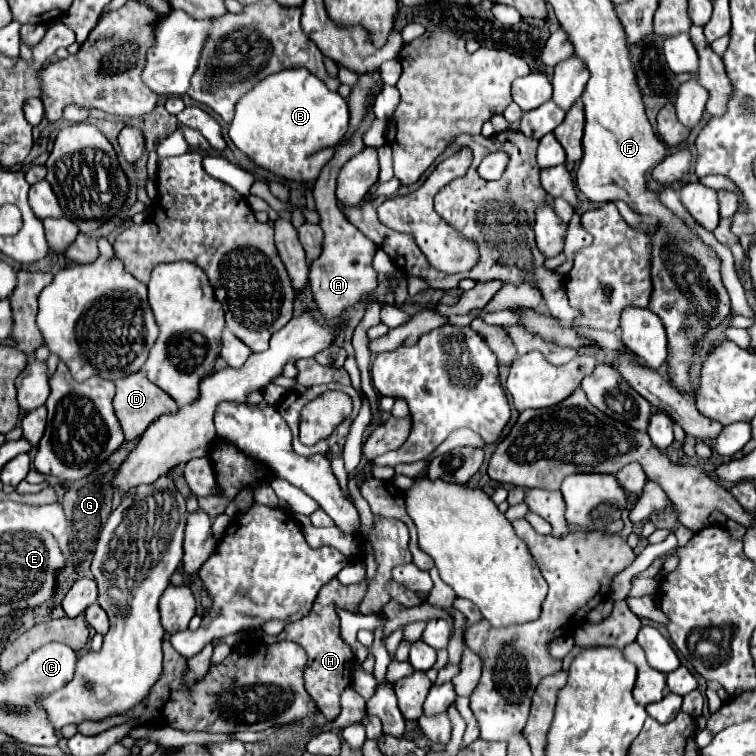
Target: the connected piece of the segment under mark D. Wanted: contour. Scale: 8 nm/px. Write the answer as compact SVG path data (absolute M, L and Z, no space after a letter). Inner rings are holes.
M140 369L136 373L130 373L128 377L116 381L116 397L114 397L114 411L116 411L116 417L124 429L124 435L126 435L126 441L132 441L136 437L140 437L146 427L156 421L160 415L166 415L166 413L174 413L178 409L176 401L164 393L160 387L156 387L154 383L148 381L146 373Z

